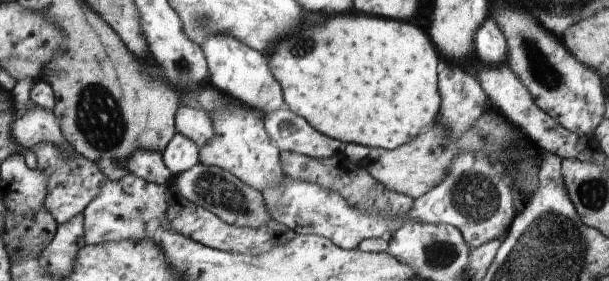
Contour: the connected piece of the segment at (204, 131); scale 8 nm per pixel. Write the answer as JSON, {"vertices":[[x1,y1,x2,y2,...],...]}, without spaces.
{"vertices":[[180,106,175,115,176,131,192,138,200,147,211,141,215,129,210,115,202,109]]}

